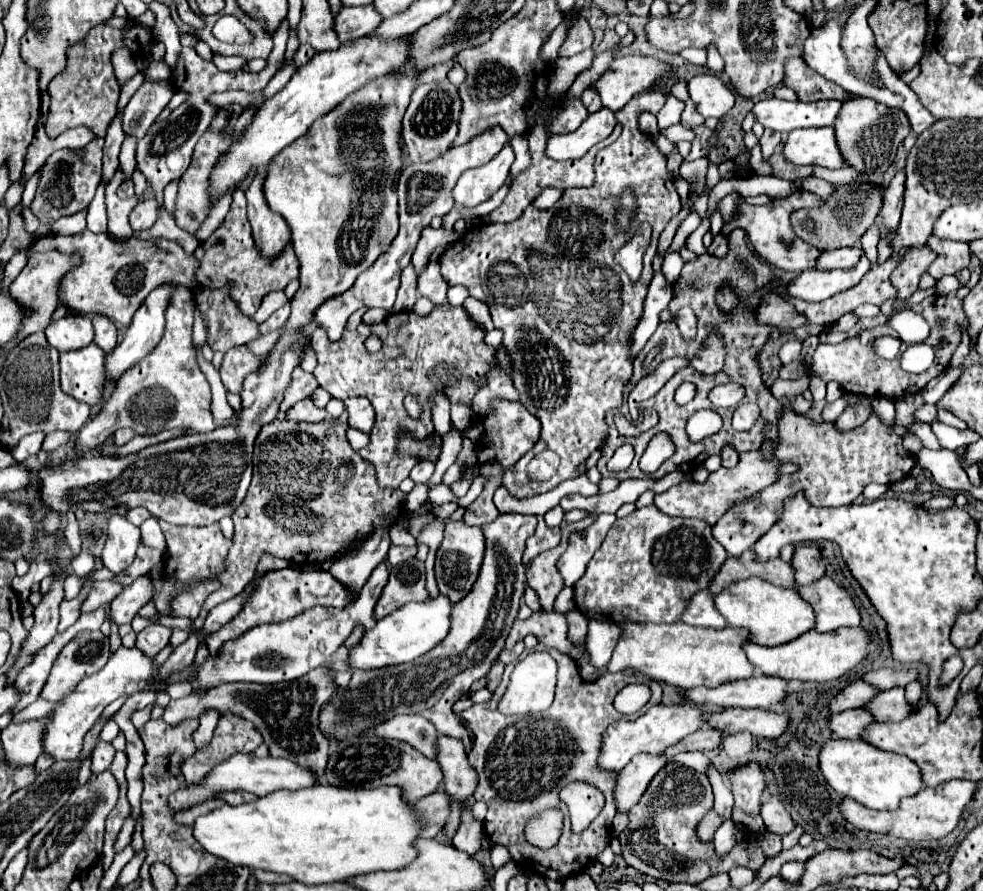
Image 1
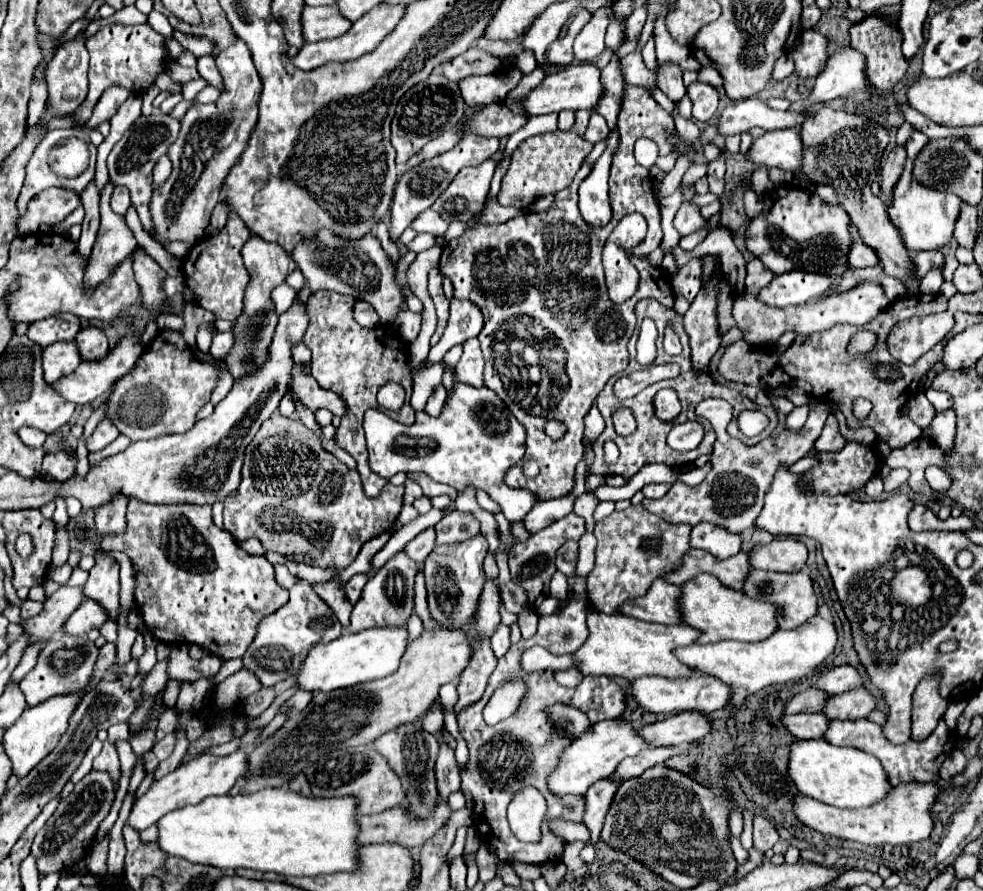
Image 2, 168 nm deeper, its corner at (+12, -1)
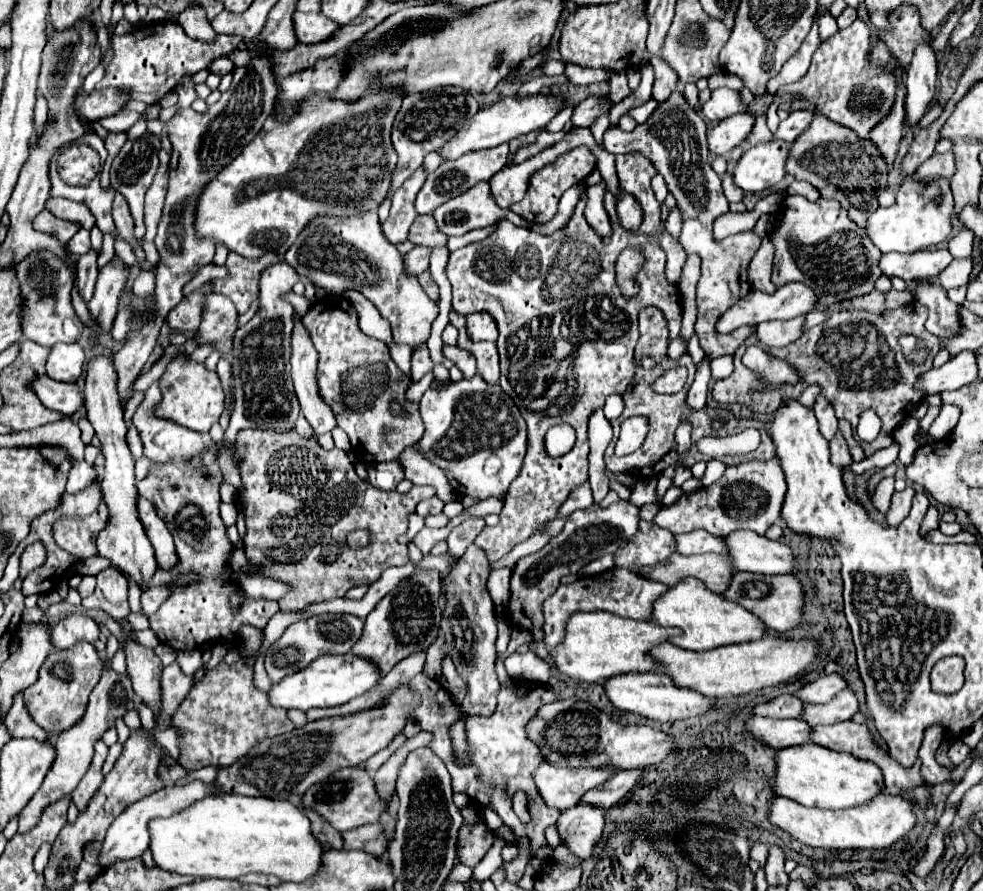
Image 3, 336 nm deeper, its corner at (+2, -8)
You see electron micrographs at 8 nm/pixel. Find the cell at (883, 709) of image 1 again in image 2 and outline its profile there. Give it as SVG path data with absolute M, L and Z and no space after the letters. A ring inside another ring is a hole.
M858 687L840 695L828 697L828 701L822 707L822 713L828 719L862 719L876 707L872 695L868 695L866 689Z

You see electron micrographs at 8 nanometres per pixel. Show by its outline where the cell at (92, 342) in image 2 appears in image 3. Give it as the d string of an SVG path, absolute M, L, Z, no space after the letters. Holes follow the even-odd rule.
M94 356L88 360L86 366L86 410L88 410L88 420L96 430L96 436L100 438L100 448L106 460L104 466L104 478L102 478L102 492L104 492L104 502L110 512L106 528L98 534L98 552L110 560L112 566L124 570L130 580L134 580L138 586L148 584L148 580L156 572L156 558L154 558L154 548L144 532L144 526L138 518L138 488L136 488L136 478L134 478L134 458L128 450L126 444L126 424L122 420L122 402L118 396L116 388L116 370L114 362L110 356Z

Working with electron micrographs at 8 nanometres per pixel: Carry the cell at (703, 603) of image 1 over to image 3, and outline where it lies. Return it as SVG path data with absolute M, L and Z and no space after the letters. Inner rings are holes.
M608 570L598 576L586 576L578 578L572 584L560 586L554 596L550 596L544 602L544 644L548 648L556 648L564 640L566 632L566 622L568 616L576 612L594 612L594 610L604 610L622 618L632 618L632 620L642 620L642 622L652 622L652 604L666 594L668 586L646 580L642 576L634 576L630 570Z

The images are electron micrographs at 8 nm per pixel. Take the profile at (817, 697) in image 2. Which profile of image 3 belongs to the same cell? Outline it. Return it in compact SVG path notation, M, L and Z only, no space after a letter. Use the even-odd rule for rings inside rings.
M790 694L778 696L776 700L758 704L754 708L756 716L768 716L768 718L800 718L802 712L804 712L804 702Z

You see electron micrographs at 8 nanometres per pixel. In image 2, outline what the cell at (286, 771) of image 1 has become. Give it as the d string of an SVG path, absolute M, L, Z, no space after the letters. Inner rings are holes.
M234 751L224 757L202 755L186 765L180 765L176 771L154 781L152 787L142 797L136 799L136 803L132 805L130 817L126 819L126 825L130 825L136 831L144 831L146 827L154 825L160 817L164 817L166 813L174 811L174 809L180 809L186 805L196 805L204 797L210 797L210 795L226 795L232 789L232 785L236 783L236 779L246 773L246 757L248 757L246 751Z

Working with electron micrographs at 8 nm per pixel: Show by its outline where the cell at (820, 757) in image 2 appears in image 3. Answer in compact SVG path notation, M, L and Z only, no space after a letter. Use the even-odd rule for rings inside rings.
M814 742L804 746L790 746L778 752L778 770L774 776L774 792L790 798L802 806L816 806L826 810L848 810L872 802L882 792L884 776L882 770L868 760L860 760L846 752L834 752Z

